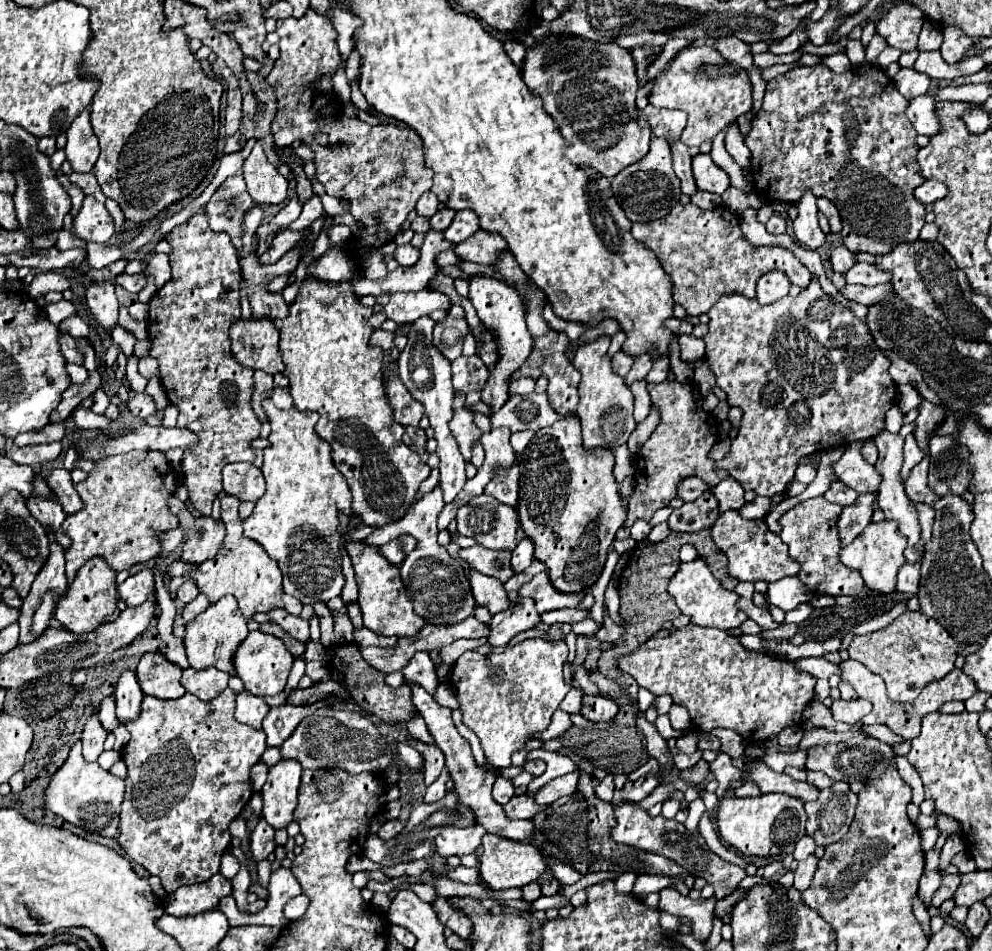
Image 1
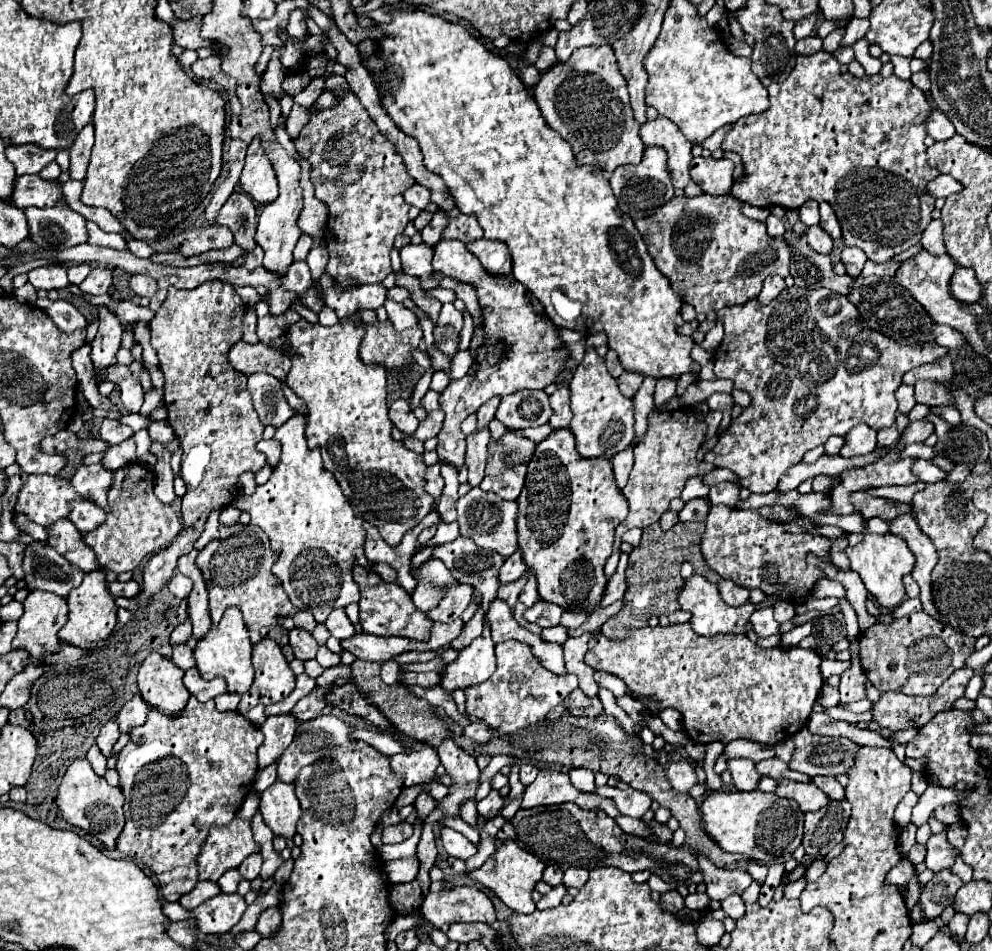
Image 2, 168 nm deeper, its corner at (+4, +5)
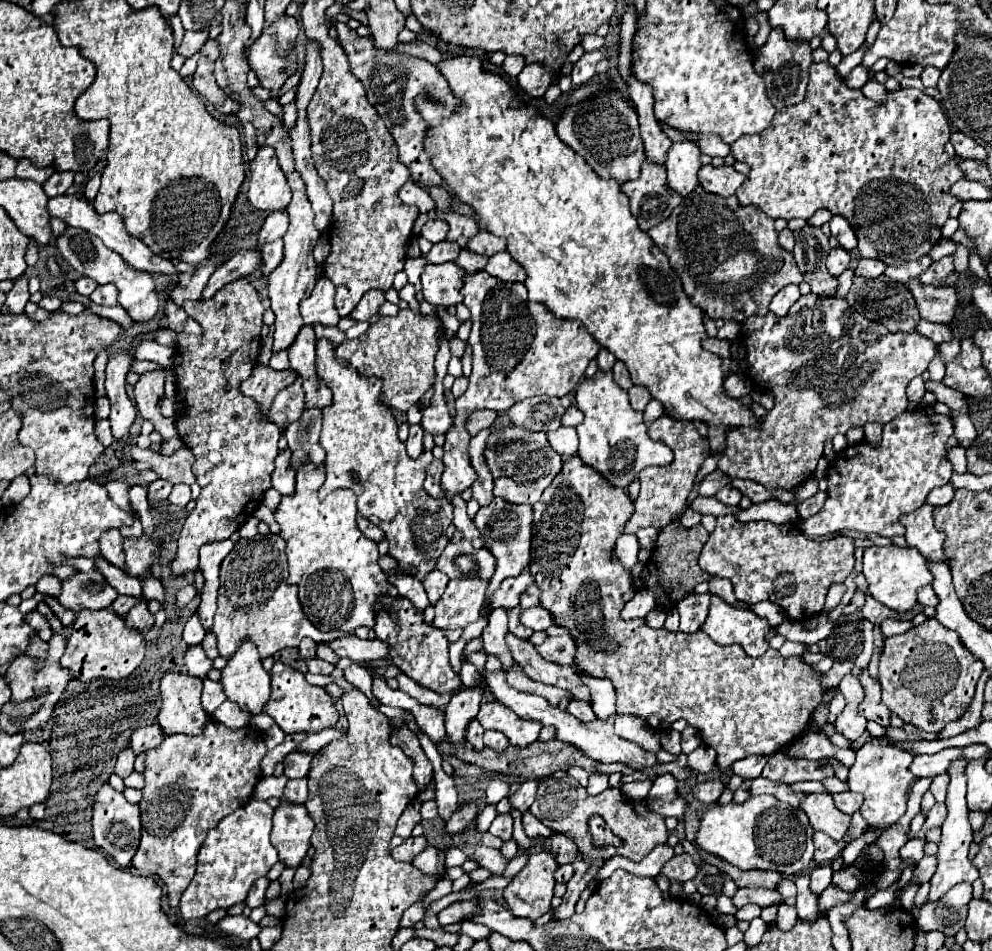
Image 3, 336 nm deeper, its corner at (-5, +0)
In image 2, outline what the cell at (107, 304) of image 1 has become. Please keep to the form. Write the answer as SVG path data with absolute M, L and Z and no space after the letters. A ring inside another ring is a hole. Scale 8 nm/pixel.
M99 306L99 332L91 342L91 348L93 348L91 360L95 368L105 368L115 364L115 352L121 346L121 334L123 334L123 328L117 316L107 306Z

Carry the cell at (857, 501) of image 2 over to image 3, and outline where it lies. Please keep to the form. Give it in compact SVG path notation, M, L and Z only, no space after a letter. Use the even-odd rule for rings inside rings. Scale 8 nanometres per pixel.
M922 505L918 511L902 515L902 525L906 527L906 541L910 547L918 549L928 563L946 563L950 565L950 557L944 553L944 539L934 527L934 507Z

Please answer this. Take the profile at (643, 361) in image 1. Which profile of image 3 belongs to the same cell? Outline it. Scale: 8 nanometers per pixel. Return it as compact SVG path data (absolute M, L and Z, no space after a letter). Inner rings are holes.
M634 385L634 387L628 391L628 395L630 395L630 405L632 405L632 409L636 409L636 411L644 411L644 407L646 407L648 401L650 401L650 393L648 393L644 387L638 387L638 385Z

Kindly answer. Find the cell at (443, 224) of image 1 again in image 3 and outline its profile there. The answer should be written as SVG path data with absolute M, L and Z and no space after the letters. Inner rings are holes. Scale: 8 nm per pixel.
M446 241L446 243L436 243L430 253L426 255L426 259L432 263L432 265L438 265L438 263L448 263L448 261L454 261L460 253L460 247L454 243L454 241Z

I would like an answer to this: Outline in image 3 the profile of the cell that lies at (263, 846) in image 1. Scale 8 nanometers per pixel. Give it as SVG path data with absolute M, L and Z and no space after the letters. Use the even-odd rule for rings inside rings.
M266 877L258 879L258 883L254 883L254 887L250 889L250 895L248 895L248 899L246 899L246 905L248 905L250 909L256 909L256 907L264 905L264 893L266 893L268 885L270 885L270 883L268 883Z

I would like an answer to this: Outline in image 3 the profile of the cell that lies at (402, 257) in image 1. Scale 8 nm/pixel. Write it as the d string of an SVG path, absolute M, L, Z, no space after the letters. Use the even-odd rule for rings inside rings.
M442 263L438 267L426 265L422 273L422 295L430 305L452 307L462 303L460 289L464 285L466 271L454 263Z

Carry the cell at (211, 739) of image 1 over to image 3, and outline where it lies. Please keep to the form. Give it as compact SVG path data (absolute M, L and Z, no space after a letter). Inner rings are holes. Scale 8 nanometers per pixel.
M210 721L202 735L168 735L160 747L146 753L146 787L140 803L142 841L132 865L164 881L170 907L178 907L180 895L194 877L196 853L206 831L250 799L266 751L260 731L252 727L232 731Z

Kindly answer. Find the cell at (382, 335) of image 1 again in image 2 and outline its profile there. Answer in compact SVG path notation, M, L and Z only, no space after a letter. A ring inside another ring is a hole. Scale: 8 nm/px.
M375 322L365 326L365 336L359 348L359 356L365 364L379 364L383 368L401 368L411 362L409 350L419 346L421 328L409 328L395 332L393 324Z

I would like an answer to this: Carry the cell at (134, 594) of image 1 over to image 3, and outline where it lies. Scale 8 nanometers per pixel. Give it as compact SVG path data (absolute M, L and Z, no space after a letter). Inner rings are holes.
M120 595L114 603L112 603L112 611L120 617L126 617L126 613L130 611L130 607L134 607L134 603L138 603L138 599L130 599L130 597L124 597Z

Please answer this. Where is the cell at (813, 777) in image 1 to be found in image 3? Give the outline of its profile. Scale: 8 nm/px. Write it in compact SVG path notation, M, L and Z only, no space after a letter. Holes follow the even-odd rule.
M846 791L846 793L834 793L832 797L834 797L836 807L838 807L842 813L846 813L846 815L852 815L852 813L860 811L862 801L864 801L860 793L852 793L852 791Z

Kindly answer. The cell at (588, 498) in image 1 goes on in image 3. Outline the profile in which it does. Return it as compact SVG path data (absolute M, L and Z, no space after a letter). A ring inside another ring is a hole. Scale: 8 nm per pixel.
M572 457L568 461L564 461L562 471L554 477L554 483L544 491L542 501L538 505L534 505L534 529L532 529L532 561L530 561L530 575L534 579L534 583L538 585L540 593L540 605L546 607L554 619L556 625L566 627L570 631L570 637L576 643L576 653L574 653L574 665L580 673L586 673L590 677L598 677L598 679L610 679L614 689L616 689L616 697L618 697L618 715L636 715L642 717L650 727L654 727L656 731L668 731L670 725L676 719L686 719L692 727L698 729L698 733L702 735L702 741L706 745L710 745L718 757L716 763L722 769L728 769L734 761L744 759L748 755L774 755L776 751L780 751L786 743L794 743L806 729L806 725L810 723L810 715L812 711L818 707L818 703L822 701L822 689L820 689L820 677L818 673L812 671L812 665L802 663L800 657L782 657L776 649L768 649L762 657L748 657L742 647L738 645L716 645L704 631L696 631L696 633L668 633L666 629L652 629L646 625L644 619L634 619L634 621L624 621L620 617L622 607L630 601L630 597L634 597L636 587L632 581L632 575L628 569L624 569L624 565L620 563L620 559L614 555L614 545L616 539L624 533L624 525L630 519L630 515L634 513L634 505L632 499L626 495L626 491L618 489L618 487L610 487L610 483L606 483L606 479L602 479L598 475L598 471L594 471L592 467L586 467L586 463L582 463L578 457Z

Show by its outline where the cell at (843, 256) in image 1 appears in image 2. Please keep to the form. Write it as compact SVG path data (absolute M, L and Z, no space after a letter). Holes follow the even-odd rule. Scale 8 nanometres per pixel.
M843 248L841 250L841 262L845 264L849 276L859 276L865 260L867 260L867 256L863 250L857 250L857 248Z

